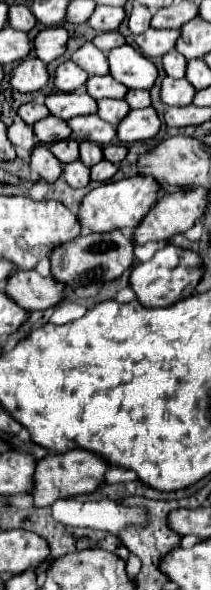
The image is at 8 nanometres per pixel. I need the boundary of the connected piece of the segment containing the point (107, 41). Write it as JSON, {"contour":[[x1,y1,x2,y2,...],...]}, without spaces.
{"contour":[[113,30,113,32,103,32,103,34,97,34,93,40,91,40,99,50,103,50,103,52,107,52,107,50,111,50,111,48,117,48,117,46,121,46,121,44,125,44,125,40,123,40,123,36,117,32,117,30]]}

